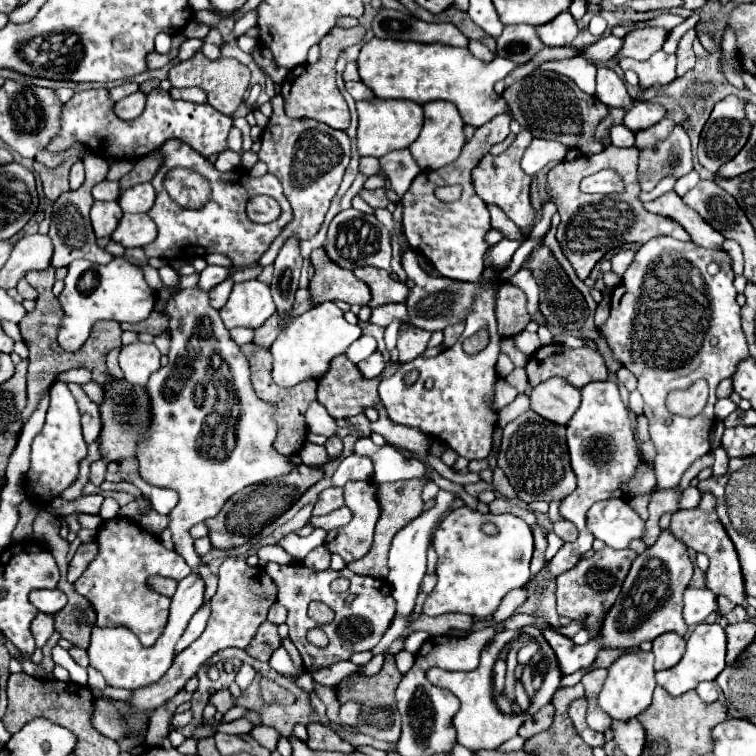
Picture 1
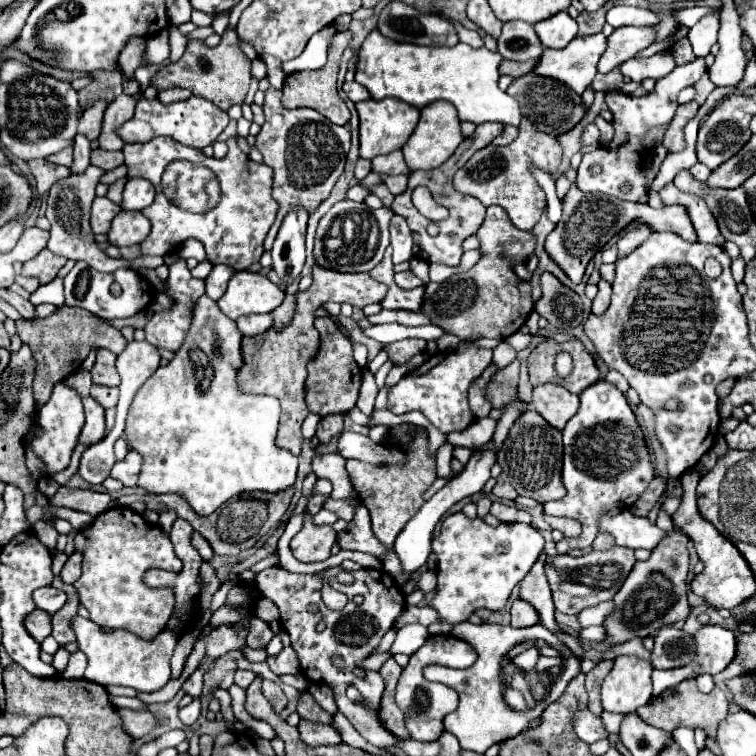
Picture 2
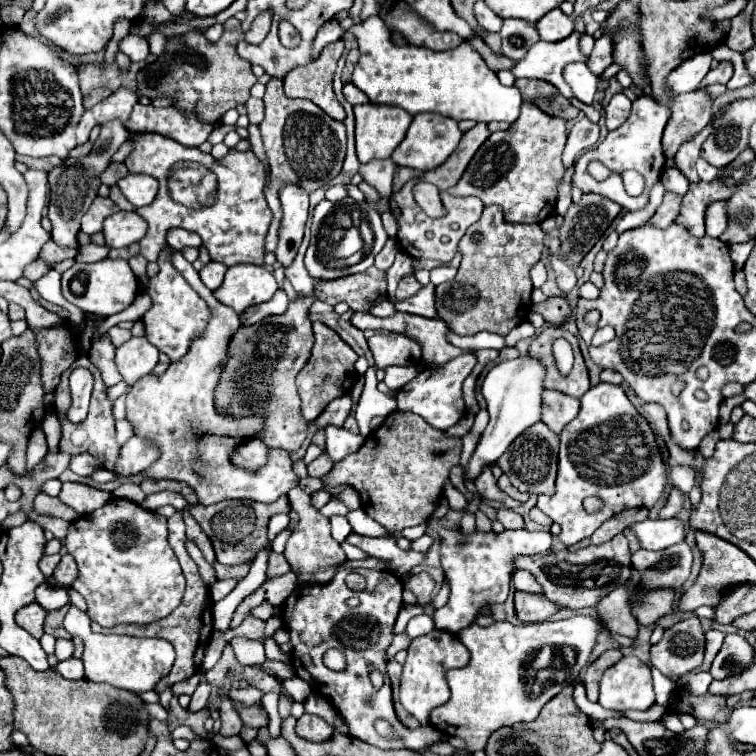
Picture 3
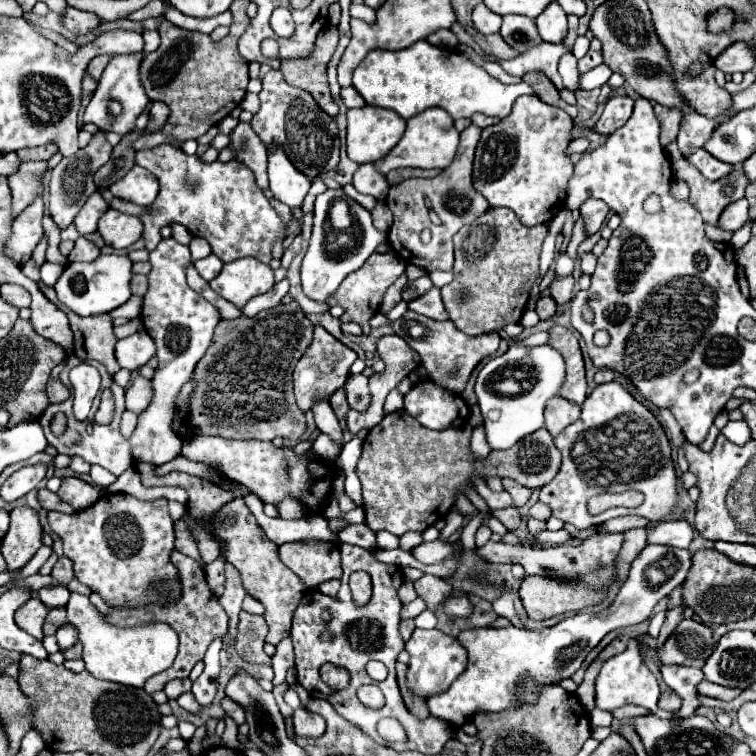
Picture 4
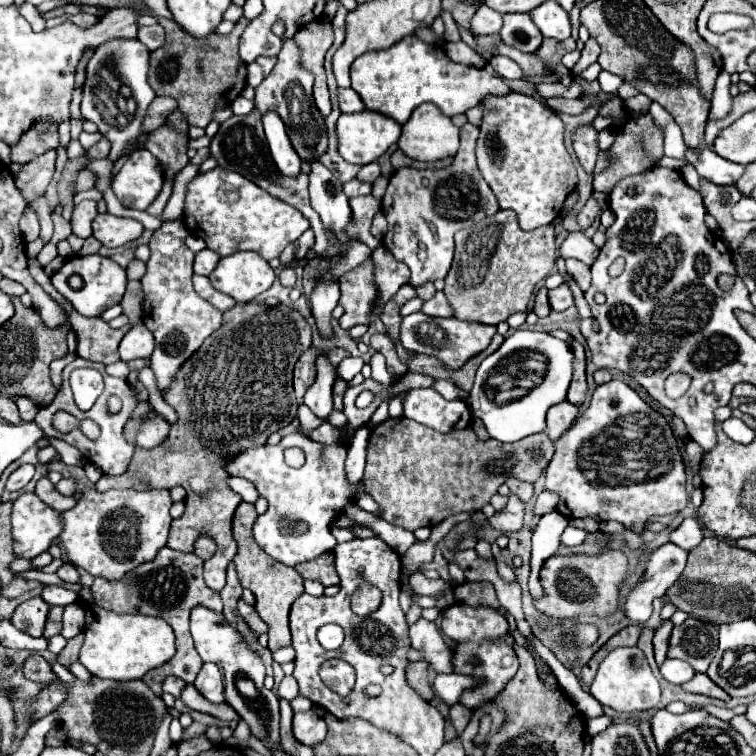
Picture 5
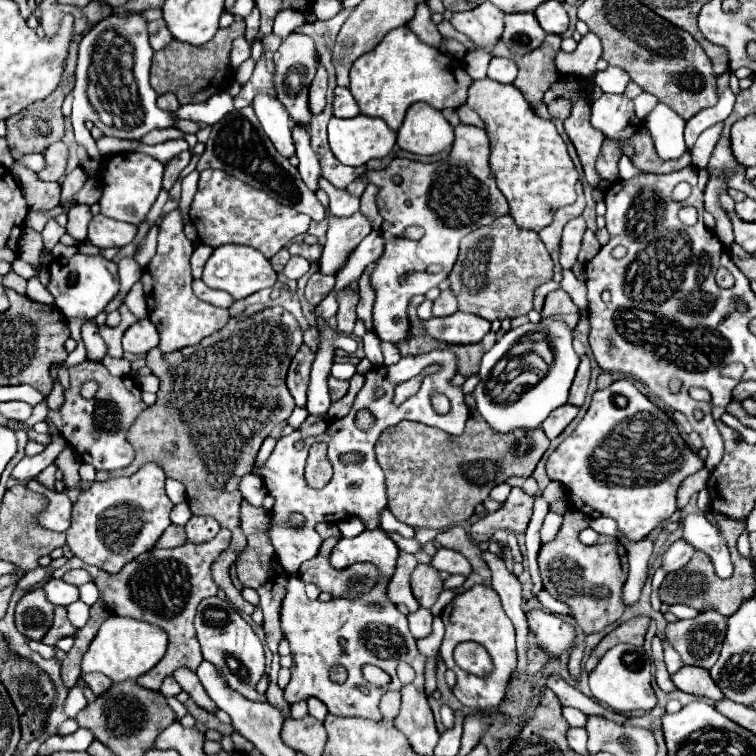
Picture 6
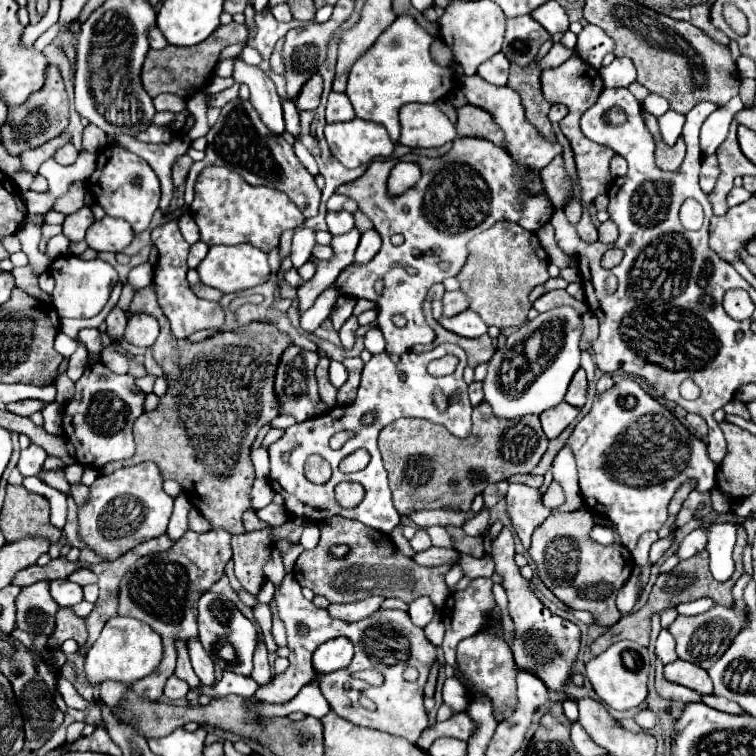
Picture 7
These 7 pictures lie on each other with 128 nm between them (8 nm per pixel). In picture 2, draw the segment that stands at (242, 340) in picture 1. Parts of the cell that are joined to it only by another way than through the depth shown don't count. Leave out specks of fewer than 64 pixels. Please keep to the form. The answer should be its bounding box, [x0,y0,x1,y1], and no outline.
[236,314,270,336]

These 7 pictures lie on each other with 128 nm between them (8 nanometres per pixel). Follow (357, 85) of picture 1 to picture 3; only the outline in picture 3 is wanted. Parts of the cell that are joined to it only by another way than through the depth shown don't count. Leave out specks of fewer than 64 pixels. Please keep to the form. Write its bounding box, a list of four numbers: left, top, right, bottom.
[344,84,368,106]

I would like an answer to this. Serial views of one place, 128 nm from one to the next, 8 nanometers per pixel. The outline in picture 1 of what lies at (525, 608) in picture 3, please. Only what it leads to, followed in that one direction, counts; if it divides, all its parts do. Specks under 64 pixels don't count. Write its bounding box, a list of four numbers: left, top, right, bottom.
[504,614,534,630]

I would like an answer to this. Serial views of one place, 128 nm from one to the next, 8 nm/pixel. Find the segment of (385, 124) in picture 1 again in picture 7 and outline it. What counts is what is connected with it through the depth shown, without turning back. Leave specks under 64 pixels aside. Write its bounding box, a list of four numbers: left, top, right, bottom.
[326,118,394,168]

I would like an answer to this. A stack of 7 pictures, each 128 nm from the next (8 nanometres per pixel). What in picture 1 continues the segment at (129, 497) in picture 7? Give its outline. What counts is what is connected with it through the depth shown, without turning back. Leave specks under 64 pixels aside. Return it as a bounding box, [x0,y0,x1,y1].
[76,518,192,646]

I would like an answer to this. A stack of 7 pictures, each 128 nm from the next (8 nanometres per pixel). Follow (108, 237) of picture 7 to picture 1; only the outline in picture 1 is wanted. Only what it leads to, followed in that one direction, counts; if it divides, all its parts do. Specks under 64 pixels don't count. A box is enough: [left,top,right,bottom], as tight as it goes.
[112,214,158,248]

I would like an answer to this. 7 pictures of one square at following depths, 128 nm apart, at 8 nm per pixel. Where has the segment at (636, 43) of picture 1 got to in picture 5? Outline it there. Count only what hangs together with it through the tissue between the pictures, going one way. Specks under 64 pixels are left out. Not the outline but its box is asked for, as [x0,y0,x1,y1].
[572,38,600,74]

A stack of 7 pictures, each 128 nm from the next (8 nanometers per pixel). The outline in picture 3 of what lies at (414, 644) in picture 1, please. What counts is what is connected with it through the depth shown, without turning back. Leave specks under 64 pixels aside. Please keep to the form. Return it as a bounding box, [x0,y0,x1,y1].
[406,614,434,640]

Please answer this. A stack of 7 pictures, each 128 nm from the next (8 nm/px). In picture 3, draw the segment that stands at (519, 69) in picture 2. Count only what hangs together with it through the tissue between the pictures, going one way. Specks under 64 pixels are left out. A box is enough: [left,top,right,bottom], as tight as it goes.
[468,38,516,72]

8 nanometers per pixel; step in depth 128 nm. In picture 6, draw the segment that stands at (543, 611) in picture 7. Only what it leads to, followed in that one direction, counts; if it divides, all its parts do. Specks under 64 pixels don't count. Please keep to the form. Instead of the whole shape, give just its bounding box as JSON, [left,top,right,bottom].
[528,610,576,658]

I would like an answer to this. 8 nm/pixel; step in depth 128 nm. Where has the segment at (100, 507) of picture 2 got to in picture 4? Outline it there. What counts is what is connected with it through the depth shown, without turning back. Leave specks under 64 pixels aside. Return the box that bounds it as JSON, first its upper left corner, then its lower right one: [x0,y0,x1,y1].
[58,478,102,510]

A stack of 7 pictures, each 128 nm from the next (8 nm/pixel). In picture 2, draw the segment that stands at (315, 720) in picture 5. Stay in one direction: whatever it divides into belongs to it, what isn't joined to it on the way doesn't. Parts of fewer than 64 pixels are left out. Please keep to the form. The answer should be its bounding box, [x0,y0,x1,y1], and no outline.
[298,720,342,746]

